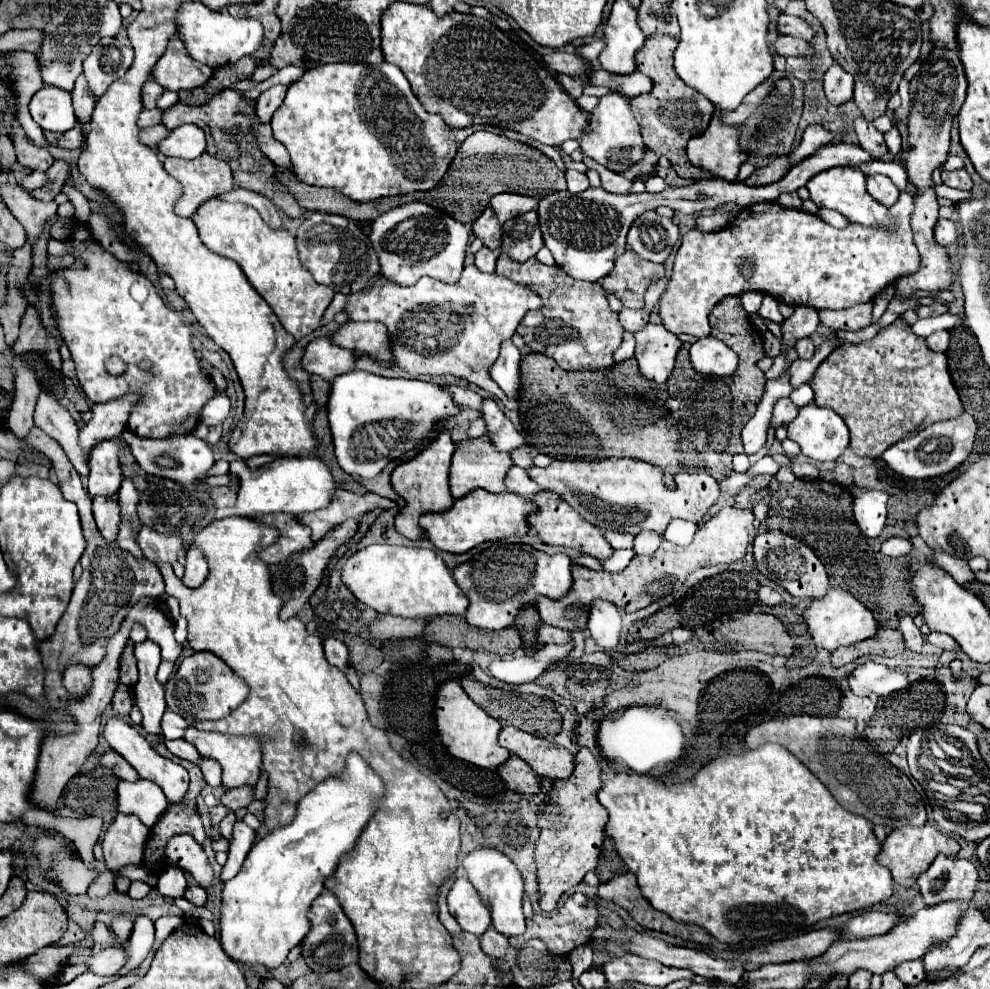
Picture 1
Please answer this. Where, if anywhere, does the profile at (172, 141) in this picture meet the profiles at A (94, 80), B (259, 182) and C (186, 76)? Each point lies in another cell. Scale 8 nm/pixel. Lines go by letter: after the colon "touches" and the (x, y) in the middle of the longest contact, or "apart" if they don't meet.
A: apart
B: touches (199, 128)
C: apart

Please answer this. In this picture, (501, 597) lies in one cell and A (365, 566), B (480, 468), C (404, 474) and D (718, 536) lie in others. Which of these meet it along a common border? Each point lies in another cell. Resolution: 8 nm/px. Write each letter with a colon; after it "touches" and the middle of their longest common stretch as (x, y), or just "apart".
A: touches (461, 592)
B: apart
C: apart
D: touches (563, 595)

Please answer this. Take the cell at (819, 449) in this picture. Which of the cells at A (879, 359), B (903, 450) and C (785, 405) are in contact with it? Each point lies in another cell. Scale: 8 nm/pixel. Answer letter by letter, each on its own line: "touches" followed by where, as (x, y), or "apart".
A: touches (839, 416)
B: apart
C: touches (795, 417)

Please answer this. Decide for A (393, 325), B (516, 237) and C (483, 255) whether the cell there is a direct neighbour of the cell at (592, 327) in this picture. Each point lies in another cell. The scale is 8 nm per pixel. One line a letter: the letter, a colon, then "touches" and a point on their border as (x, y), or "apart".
A: touches (529, 290)
B: touches (514, 260)
C: touches (496, 262)

